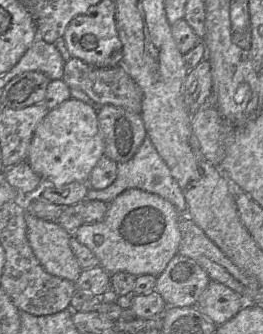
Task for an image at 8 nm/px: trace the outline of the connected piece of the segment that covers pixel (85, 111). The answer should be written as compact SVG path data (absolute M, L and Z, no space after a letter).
M68 99L50 109L37 126L26 162L43 180L56 187L72 182L87 183L91 171L104 155L104 138L98 110L80 100Z

